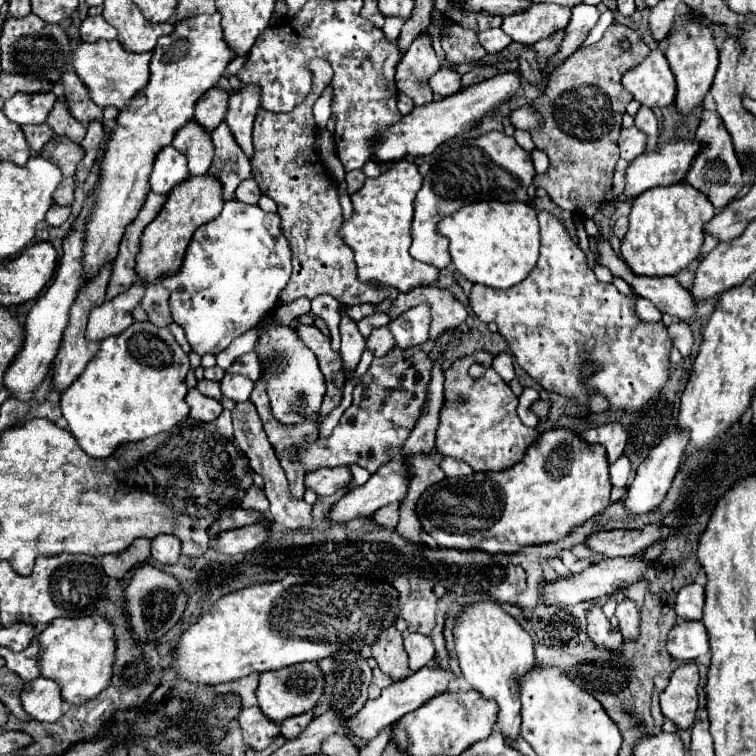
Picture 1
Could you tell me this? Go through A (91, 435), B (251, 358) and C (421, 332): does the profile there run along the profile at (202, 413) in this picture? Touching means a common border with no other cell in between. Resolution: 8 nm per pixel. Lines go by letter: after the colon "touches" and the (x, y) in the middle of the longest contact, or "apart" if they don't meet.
A: touches (187, 403)
B: apart
C: apart

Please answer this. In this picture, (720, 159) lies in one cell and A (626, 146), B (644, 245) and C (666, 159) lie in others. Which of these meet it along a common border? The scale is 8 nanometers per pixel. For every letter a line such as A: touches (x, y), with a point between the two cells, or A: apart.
A: apart
B: touches (701, 192)
C: touches (694, 156)

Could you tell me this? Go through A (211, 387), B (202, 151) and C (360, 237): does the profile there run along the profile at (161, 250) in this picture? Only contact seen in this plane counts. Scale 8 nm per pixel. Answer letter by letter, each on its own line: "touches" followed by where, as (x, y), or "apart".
A: apart
B: touches (200, 174)
C: apart

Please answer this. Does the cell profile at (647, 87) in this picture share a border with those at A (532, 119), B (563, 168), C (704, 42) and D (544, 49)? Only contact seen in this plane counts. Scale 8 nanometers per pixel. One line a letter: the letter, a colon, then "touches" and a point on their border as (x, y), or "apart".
A: apart
B: touches (629, 70)
C: touches (673, 76)
D: apart

